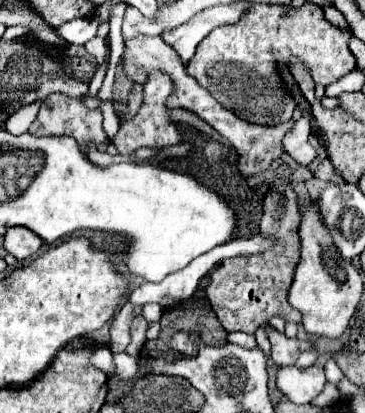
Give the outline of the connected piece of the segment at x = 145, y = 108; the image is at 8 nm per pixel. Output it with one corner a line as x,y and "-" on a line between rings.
155,70
155,72
149,74
149,80
147,80
147,84
143,88
145,88
145,100
143,100
143,106
139,108
137,116
133,120
125,122
119,128
117,136
111,140
117,146
119,154
131,154
133,150
143,148
143,146
159,146
159,148
161,146
171,146
173,144
171,136
177,134
177,128
169,122
167,108
165,108
165,100
167,100
167,96
173,90
173,84
169,80
169,76
163,74
163,72
159,72
159,70

